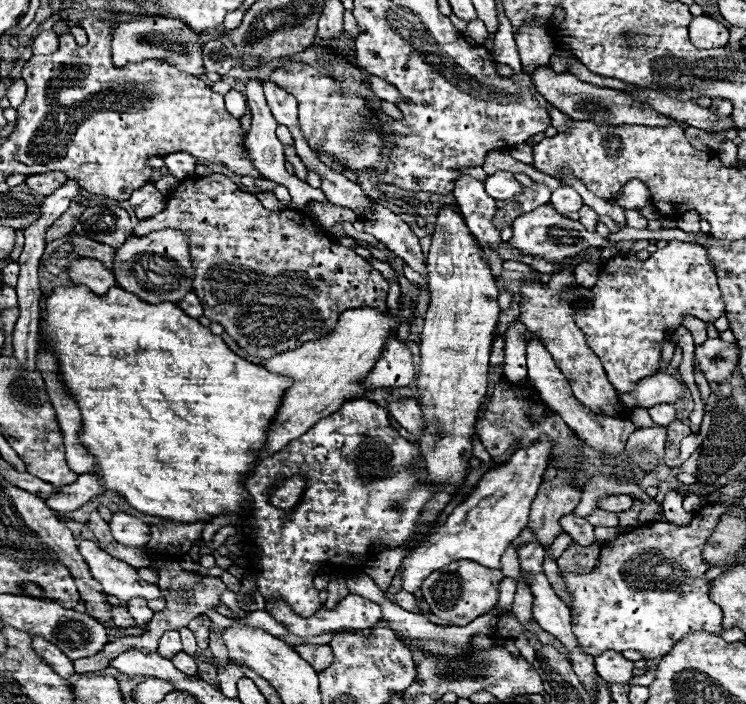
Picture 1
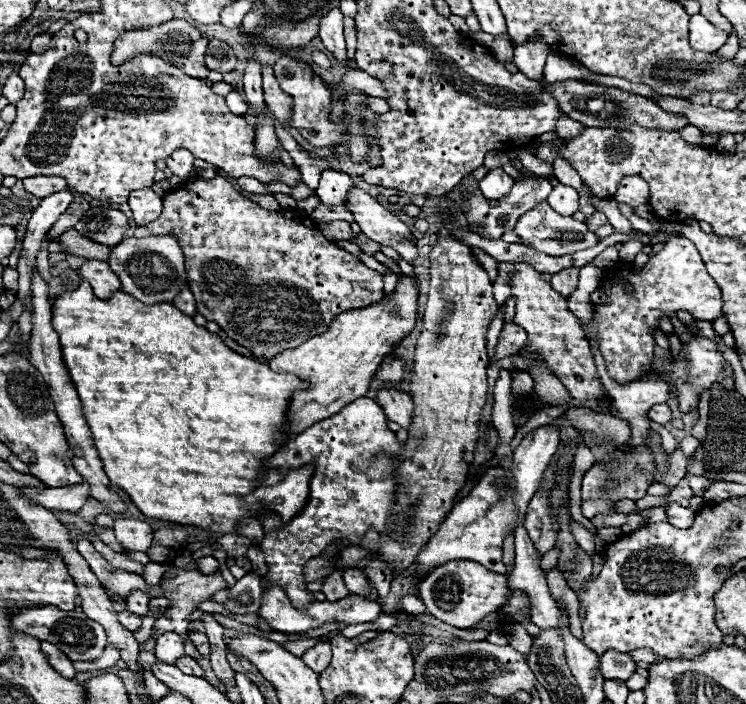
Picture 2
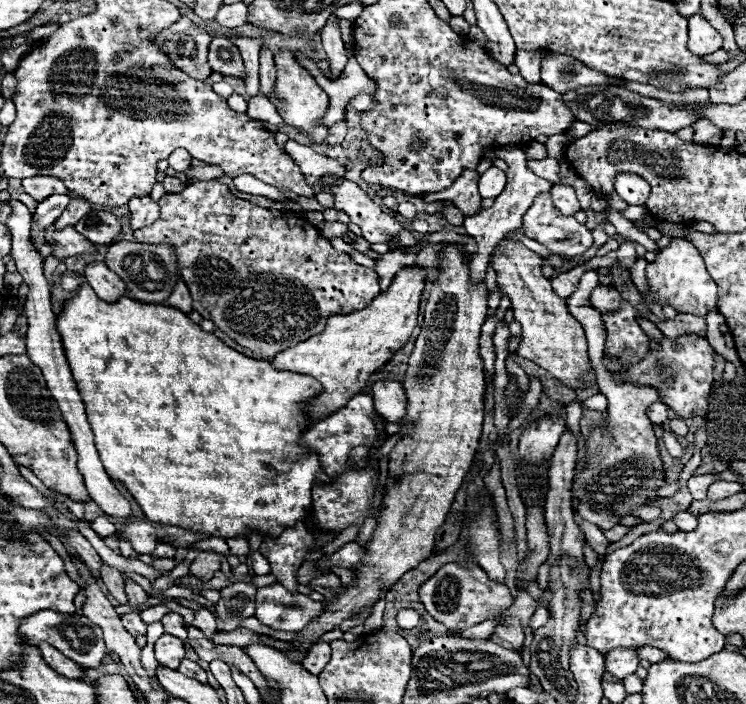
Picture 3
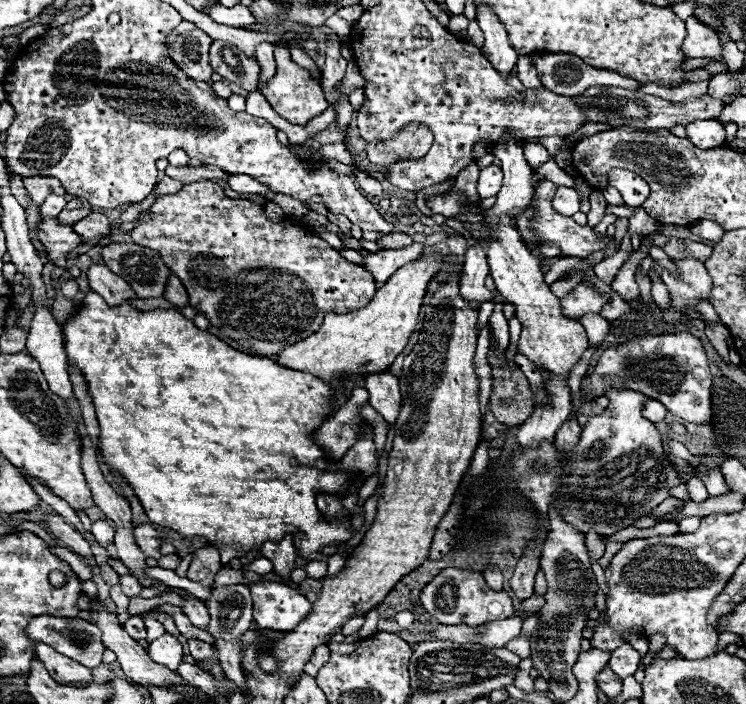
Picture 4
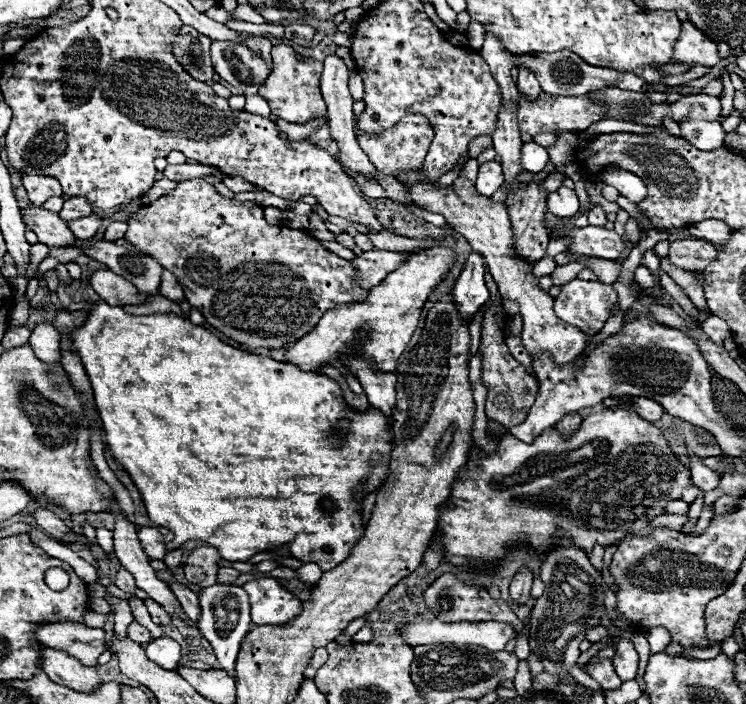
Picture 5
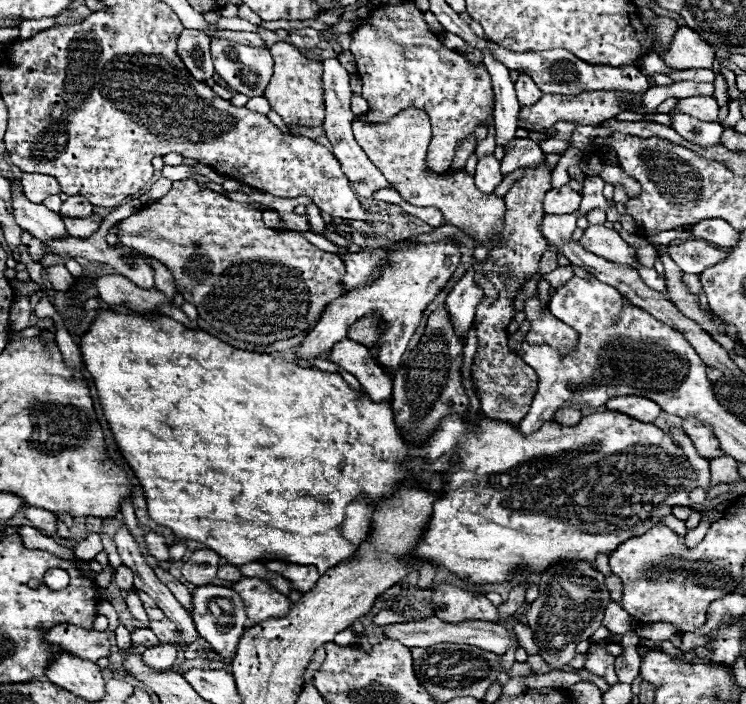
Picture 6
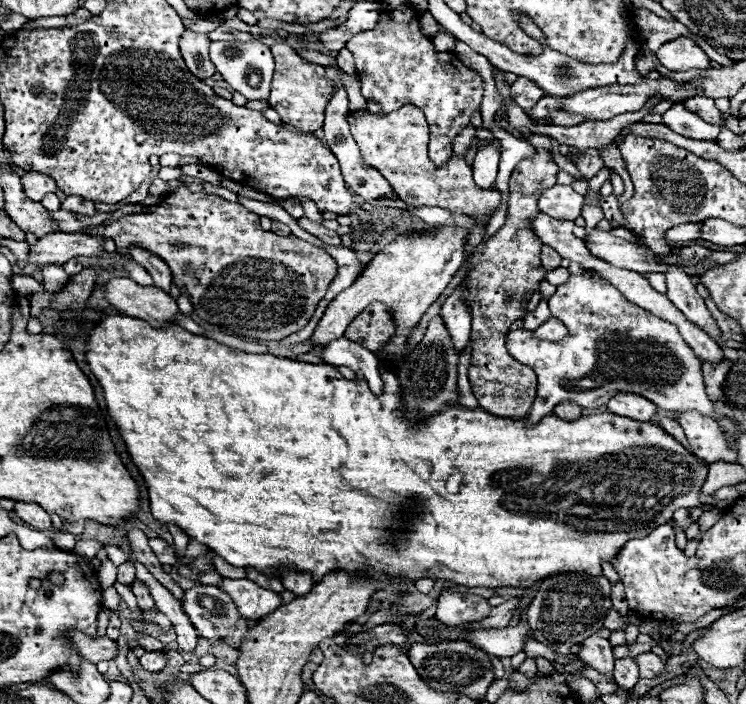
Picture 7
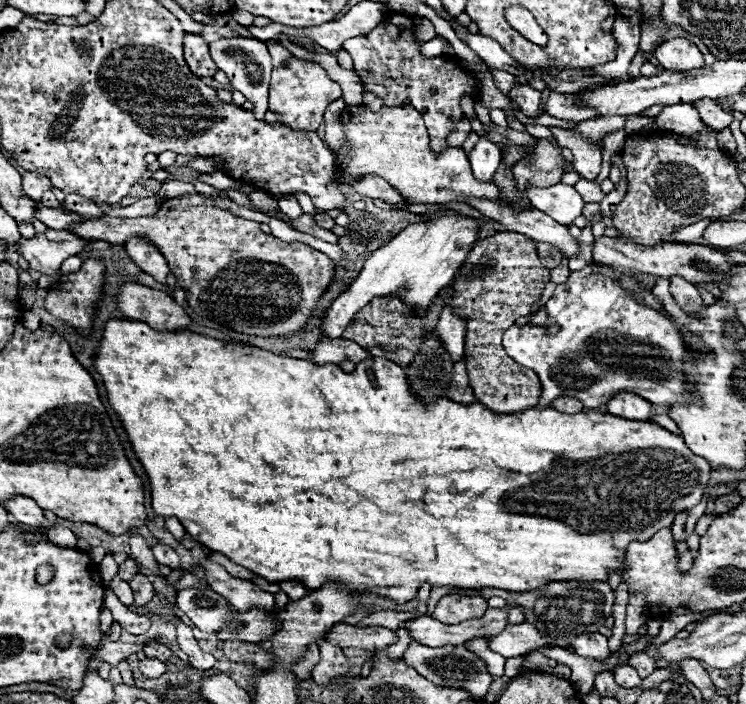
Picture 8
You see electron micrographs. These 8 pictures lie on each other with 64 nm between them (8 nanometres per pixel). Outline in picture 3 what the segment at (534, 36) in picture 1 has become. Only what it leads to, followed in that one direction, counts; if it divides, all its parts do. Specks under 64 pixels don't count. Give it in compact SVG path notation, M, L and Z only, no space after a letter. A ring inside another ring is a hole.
M516 50L514 64L520 70L520 76L526 78L528 84L540 84L540 60L542 60L542 50Z

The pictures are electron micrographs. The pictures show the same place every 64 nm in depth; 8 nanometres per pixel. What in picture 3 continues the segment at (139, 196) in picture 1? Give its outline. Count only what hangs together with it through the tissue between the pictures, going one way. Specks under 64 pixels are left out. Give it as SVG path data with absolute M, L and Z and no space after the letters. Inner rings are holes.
M150 196L134 198L132 202L128 202L128 206L132 210L132 218L130 218L130 228L132 230L138 230L138 228L142 228L146 224L152 224L160 216L158 202L152 202Z

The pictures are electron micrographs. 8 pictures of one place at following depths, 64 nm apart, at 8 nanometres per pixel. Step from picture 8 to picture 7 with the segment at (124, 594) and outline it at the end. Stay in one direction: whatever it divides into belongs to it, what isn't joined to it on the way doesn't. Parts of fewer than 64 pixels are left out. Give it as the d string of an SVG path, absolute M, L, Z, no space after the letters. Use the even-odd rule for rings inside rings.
M114 582L114 588L118 590L118 594L122 596L122 600L126 602L128 608L130 608L134 614L138 614L138 612L140 612L140 608L138 608L138 604L136 604L136 597L130 586L124 586L124 584L120 584L120 582Z

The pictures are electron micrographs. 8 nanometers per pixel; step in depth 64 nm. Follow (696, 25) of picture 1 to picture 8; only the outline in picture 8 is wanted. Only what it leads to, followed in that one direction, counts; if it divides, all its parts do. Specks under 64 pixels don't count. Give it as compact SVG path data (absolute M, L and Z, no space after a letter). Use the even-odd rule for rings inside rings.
M672 38L654 50L654 56L666 70L694 70L704 66L702 52L686 38Z

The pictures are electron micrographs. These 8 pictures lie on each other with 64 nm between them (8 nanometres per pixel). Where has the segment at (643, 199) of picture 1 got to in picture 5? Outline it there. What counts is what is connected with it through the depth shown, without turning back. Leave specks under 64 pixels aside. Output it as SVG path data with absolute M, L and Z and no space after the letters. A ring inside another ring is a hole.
M616 166L604 168L602 174L600 174L600 180L604 184L614 186L622 196L626 196L634 204L640 202L640 200L644 200L646 198L646 192L648 192L646 186L644 186L644 182L636 174L626 172L626 170L620 170Z

